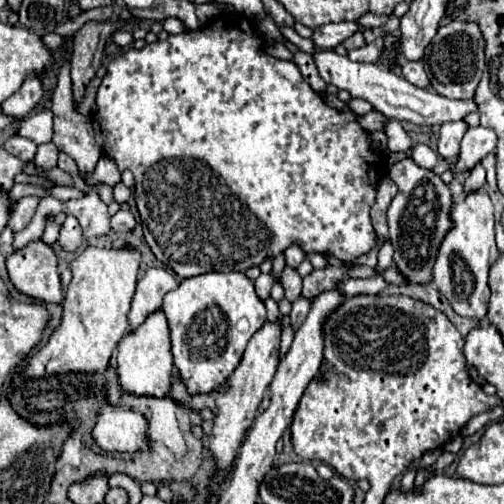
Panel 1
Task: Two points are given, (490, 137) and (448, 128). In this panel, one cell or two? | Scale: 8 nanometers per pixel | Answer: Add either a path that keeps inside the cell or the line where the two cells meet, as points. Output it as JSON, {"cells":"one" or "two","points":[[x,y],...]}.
{"cells":"two","points":[[453,162],[459,156],[461,139],[465,136],[465,133],[468,131],[468,128],[470,126]]}

